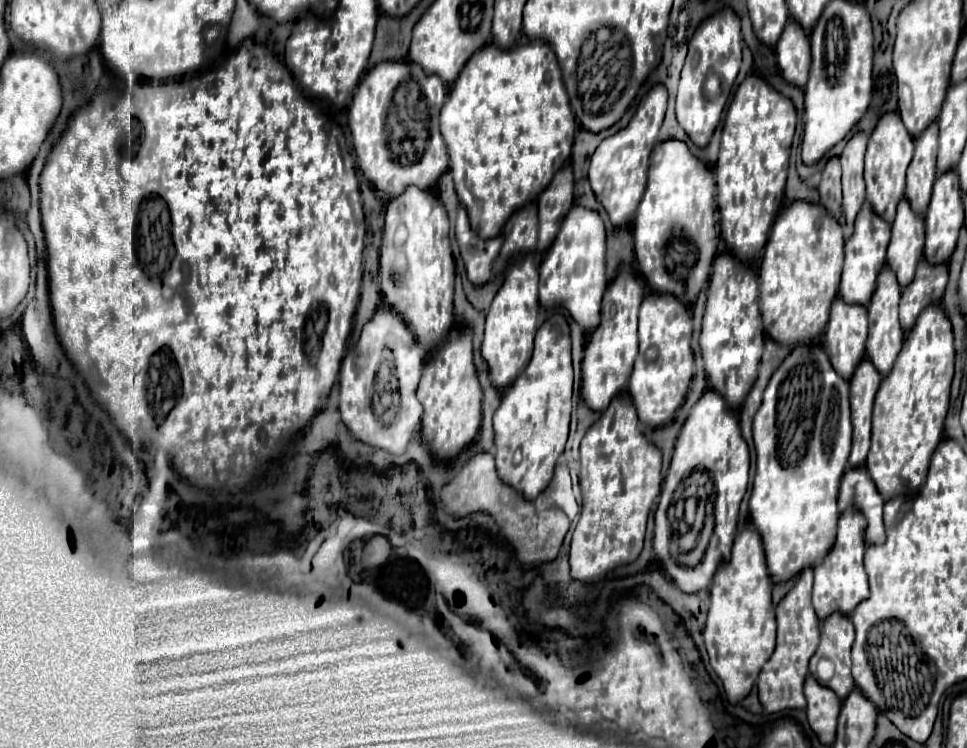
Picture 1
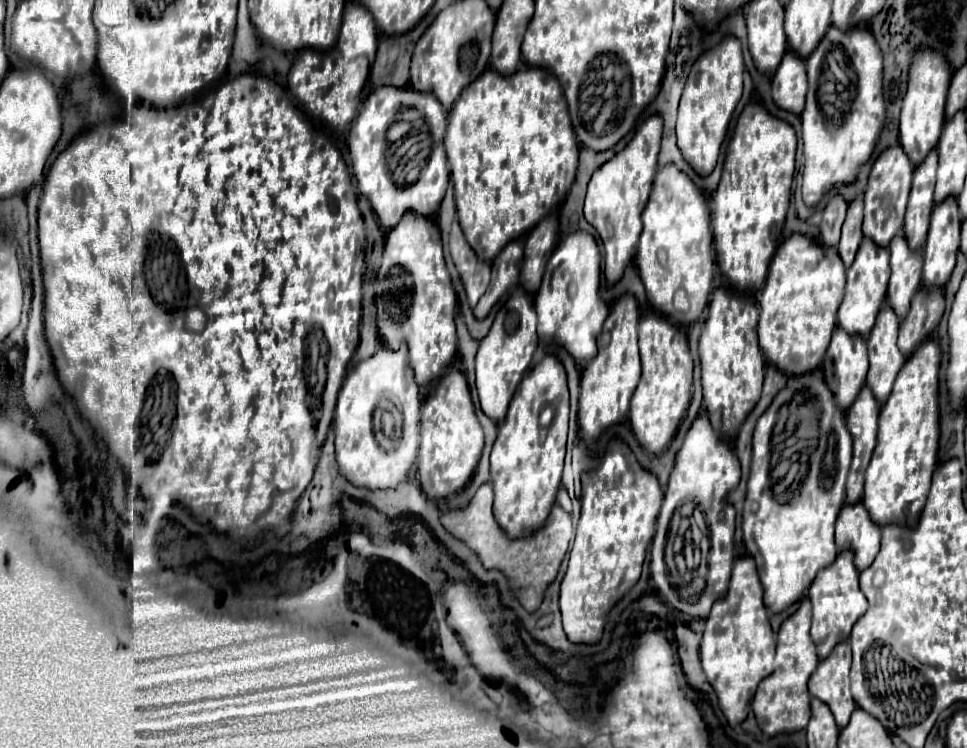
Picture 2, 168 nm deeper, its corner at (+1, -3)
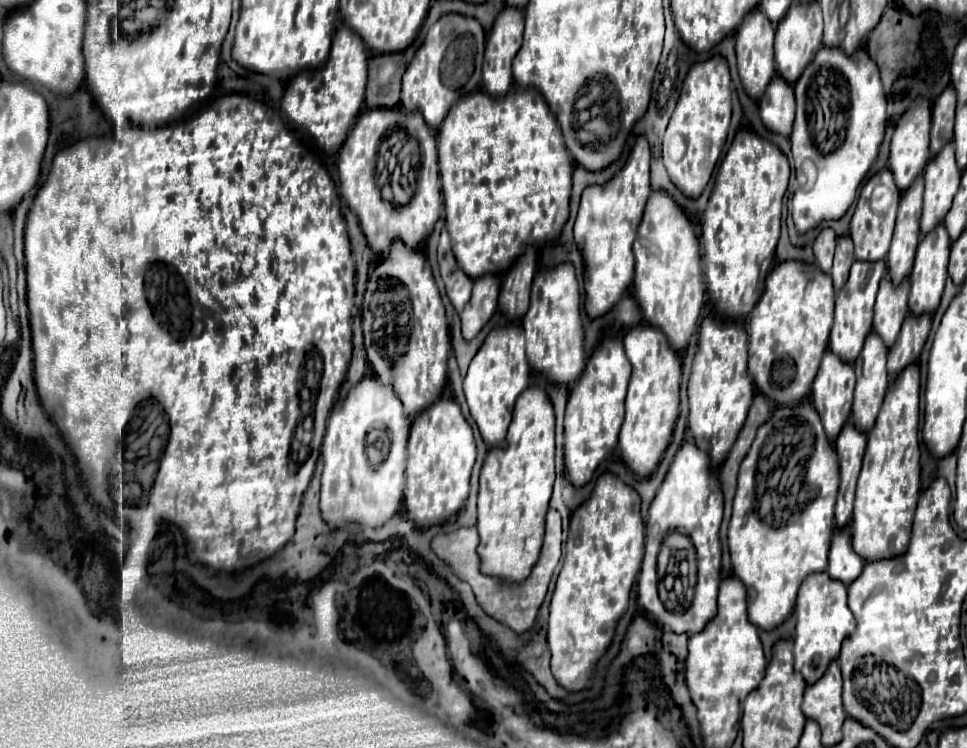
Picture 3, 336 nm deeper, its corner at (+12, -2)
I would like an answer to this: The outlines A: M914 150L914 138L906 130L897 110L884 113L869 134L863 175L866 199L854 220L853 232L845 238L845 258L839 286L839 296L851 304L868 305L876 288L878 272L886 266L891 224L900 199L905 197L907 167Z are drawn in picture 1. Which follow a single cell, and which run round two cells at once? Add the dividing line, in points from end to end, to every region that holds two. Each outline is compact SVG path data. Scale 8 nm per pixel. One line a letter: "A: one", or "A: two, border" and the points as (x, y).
A: two, border (865, 201), (877, 213), (890, 224)

